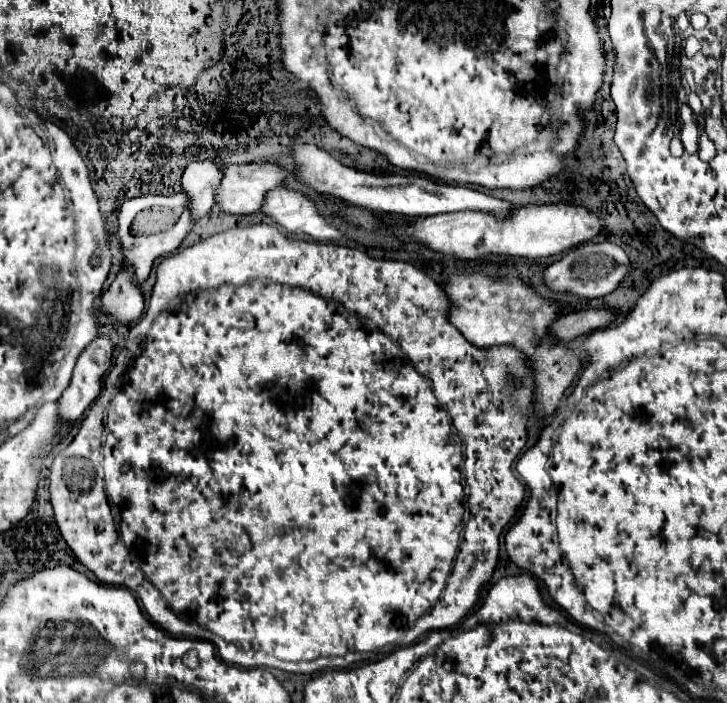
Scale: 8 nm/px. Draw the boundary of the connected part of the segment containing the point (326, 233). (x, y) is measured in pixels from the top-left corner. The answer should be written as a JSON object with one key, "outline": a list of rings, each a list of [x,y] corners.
{"outline":[[[277,187],[269,191],[261,211],[289,233],[309,235],[315,241],[341,239],[341,233],[325,221],[315,203],[295,189]]]}

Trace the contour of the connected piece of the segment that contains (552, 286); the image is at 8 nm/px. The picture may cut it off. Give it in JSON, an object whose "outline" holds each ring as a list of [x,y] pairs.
{"outline":[[[585,243],[565,253],[559,261],[551,263],[543,271],[543,283],[553,293],[573,293],[585,299],[597,299],[615,291],[619,281],[629,273],[629,269],[629,257],[621,247],[613,243]]]}

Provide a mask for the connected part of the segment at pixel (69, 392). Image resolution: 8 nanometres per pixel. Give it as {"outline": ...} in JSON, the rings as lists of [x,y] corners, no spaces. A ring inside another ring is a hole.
{"outline":[[[97,337],[79,355],[71,383],[59,399],[59,415],[67,427],[73,427],[99,395],[101,377],[111,367],[111,355],[113,347],[107,337]]]}

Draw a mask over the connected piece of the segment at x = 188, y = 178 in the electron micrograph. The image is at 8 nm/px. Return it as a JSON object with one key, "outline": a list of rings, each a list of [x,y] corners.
{"outline":[[[219,159],[191,163],[181,177],[181,191],[189,195],[189,209],[193,213],[193,221],[205,217],[215,205],[213,195],[223,177],[217,169],[217,161]]]}

